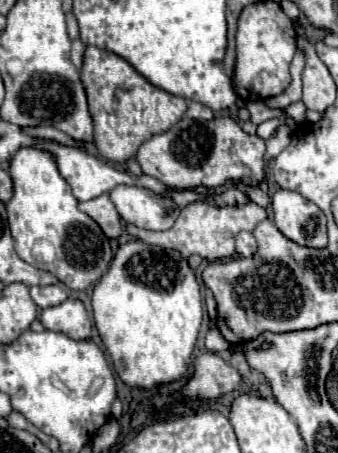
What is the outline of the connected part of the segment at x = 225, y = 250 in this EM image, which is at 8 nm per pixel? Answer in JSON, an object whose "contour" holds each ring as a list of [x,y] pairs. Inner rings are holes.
{"contour":[[[196,202],[196,204],[186,206],[186,208],[180,212],[180,216],[178,216],[178,220],[174,222],[174,226],[172,226],[170,230],[166,230],[166,232],[140,230],[140,228],[136,228],[134,224],[126,224],[126,232],[128,232],[130,236],[134,236],[134,238],[146,242],[146,244],[154,244],[154,246],[160,246],[160,248],[172,248],[172,250],[178,250],[184,258],[188,258],[188,256],[192,256],[192,254],[198,254],[198,256],[202,256],[202,258],[214,262],[214,260],[222,260],[222,258],[234,256],[234,252],[236,252],[236,248],[234,248],[234,238],[236,238],[236,234],[239,234],[240,232],[252,232],[252,236],[254,236],[254,228],[256,228],[262,220],[266,220],[266,216],[268,216],[266,210],[260,208],[260,206],[254,204],[254,202],[250,202],[250,204],[244,206],[244,208],[232,208],[232,206],[216,208],[216,206],[210,206],[210,204],[204,204],[204,202]]]}

